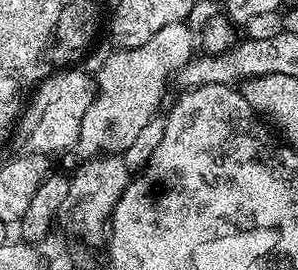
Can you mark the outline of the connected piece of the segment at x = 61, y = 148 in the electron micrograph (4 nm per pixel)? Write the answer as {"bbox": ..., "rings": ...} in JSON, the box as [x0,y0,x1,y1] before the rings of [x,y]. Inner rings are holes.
{"bbox":[18,66,96,157],"rings":[[[70,66],[65,70],[53,72],[39,83],[29,97],[20,117],[18,144],[23,153],[38,152],[49,157],[50,152],[66,152],[75,147],[80,134],[80,122],[84,122],[84,114],[88,114],[88,106],[92,106],[96,84],[78,69]]]}

